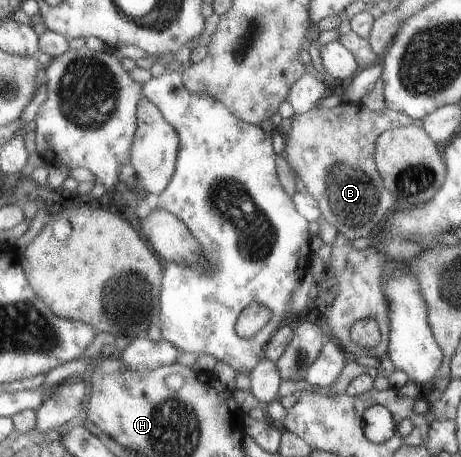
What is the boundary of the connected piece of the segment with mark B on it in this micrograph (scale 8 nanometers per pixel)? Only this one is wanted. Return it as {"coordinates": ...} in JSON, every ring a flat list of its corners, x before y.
{"coordinates":[[339,102,331,108,315,106,305,113,294,114,290,123,291,127,284,136,284,148,281,155,288,163,293,175,305,187,305,193,316,201,320,218,325,219,337,230,337,233,349,241,374,234,383,220,391,213,391,205,393,205,393,197,389,191,383,189,381,178,375,169,373,159,375,139,386,129,411,125,413,119,387,108,370,111,362,103,355,105,355,103]]}

